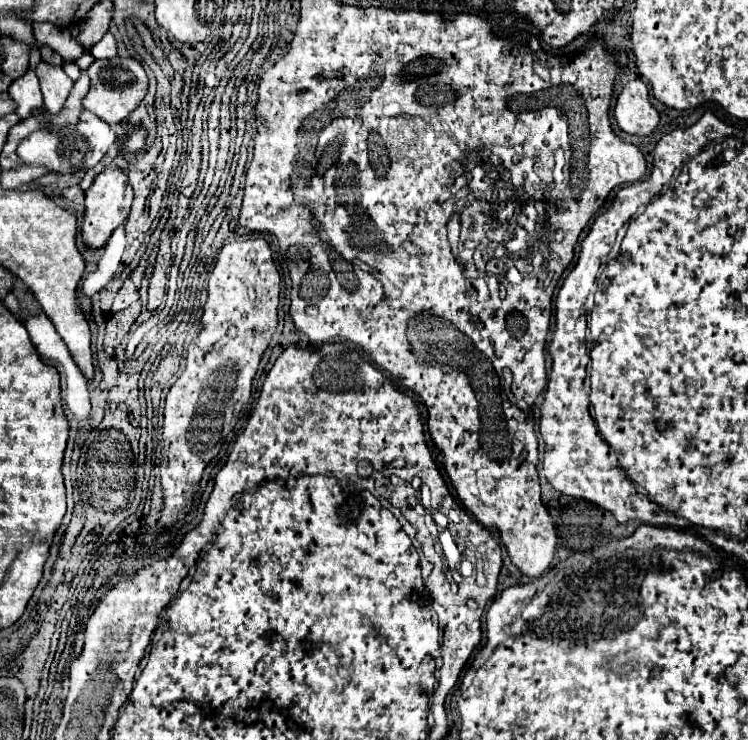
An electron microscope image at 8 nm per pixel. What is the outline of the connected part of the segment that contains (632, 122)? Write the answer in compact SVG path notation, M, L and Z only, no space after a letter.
M632 79L626 83L626 87L616 99L614 119L620 131L628 135L646 137L656 129L660 115L652 107L648 97L648 87L644 85L642 79Z

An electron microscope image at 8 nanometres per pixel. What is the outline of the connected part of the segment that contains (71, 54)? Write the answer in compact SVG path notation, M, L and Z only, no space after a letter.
M34 23L34 37L38 43L44 41L58 55L62 55L62 59L64 59L62 67L64 67L66 75L72 81L76 81L80 75L80 67L74 61L76 61L76 57L80 57L84 53L82 47L78 45L78 41L66 29L60 29L60 27L54 27L48 23Z

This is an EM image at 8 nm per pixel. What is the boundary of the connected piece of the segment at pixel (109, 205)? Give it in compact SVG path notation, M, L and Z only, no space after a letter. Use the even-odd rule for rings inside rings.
M110 167L102 171L90 189L84 193L84 221L82 221L82 241L90 249L100 249L106 245L110 235L126 221L130 213L130 203L132 203L132 187L128 183L128 177L122 169Z

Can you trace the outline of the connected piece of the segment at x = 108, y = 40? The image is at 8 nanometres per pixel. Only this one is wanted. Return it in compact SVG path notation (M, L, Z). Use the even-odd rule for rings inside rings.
M106 33L102 37L102 41L92 47L90 53L94 55L94 59L110 59L110 57L114 57L116 55L116 41L114 41L112 33Z

